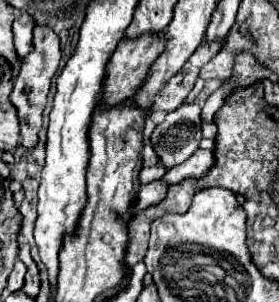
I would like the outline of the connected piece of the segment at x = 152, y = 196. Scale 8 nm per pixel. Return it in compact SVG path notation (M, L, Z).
M155 180L155 182L149 182L149 184L143 184L139 188L139 194L137 194L137 202L133 204L131 208L131 214L137 214L139 210L145 210L149 206L155 206L159 204L167 194L167 186L163 180Z

